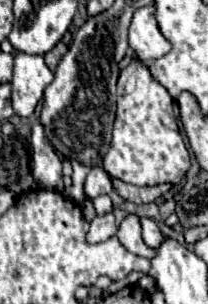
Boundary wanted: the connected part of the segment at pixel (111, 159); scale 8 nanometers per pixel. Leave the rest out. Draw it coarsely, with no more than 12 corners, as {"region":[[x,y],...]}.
{"region":[[135,55],[103,167],[139,187],[191,167],[173,99]]}

